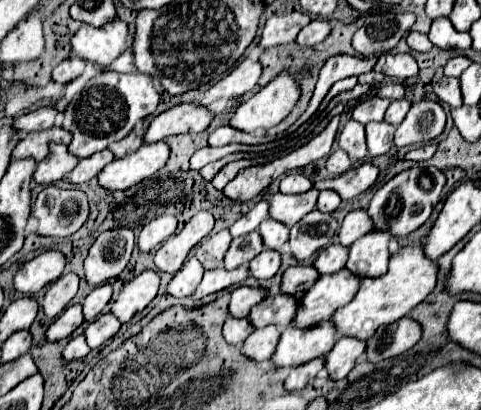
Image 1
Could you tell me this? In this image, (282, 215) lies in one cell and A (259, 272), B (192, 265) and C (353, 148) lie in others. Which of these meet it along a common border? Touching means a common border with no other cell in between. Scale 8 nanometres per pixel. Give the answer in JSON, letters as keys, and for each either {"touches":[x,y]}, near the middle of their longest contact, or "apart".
{"A":"apart","B":"apart","C":"apart"}

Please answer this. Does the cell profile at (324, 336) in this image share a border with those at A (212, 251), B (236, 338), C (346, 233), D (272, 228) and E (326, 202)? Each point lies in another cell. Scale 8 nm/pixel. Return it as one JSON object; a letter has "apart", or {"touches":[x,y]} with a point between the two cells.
{"A":"apart","B":"apart","C":"apart","D":"apart","E":"apart"}

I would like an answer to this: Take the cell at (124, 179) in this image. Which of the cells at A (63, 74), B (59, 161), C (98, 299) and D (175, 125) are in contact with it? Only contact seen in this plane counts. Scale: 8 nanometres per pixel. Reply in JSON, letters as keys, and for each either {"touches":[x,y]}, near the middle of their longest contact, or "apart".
{"A":"apart","B":"apart","C":"apart","D":{"touches":[154,142]}}

